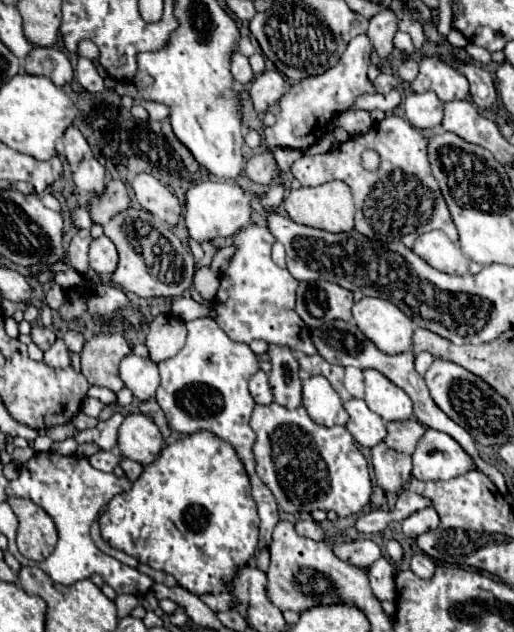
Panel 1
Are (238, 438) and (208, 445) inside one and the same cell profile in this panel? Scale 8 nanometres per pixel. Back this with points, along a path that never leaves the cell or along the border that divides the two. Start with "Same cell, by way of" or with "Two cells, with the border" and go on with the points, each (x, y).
Two cells, with the border (180, 436), (195, 434), (201, 431), (215, 434), (215, 437), (226, 441), (227, 445), (230, 445), (231, 449), (236, 451), (248, 477)

